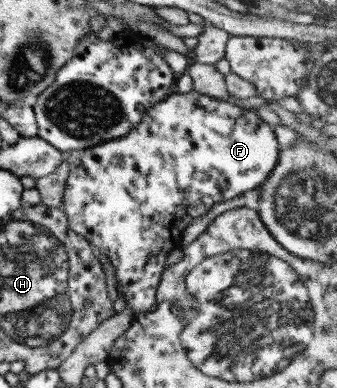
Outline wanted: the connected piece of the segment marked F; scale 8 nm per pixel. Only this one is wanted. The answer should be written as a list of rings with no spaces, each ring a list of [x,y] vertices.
[[[194,90],[187,93],[172,91],[164,100],[160,100],[156,106],[152,106],[146,116],[140,120],[130,132],[116,139],[110,139],[102,144],[83,149],[81,152],[81,163],[69,173],[66,188],[63,196],[63,211],[69,220],[69,227],[80,236],[89,240],[96,248],[110,259],[114,266],[117,284],[117,292],[125,296],[128,308],[133,312],[146,312],[152,309],[157,303],[157,288],[166,268],[166,258],[179,242],[183,232],[193,220],[206,214],[212,206],[225,200],[232,200],[243,195],[246,191],[259,189],[262,183],[270,177],[279,159],[279,142],[275,132],[266,122],[263,122],[254,111],[239,108],[230,102],[217,99]]]

